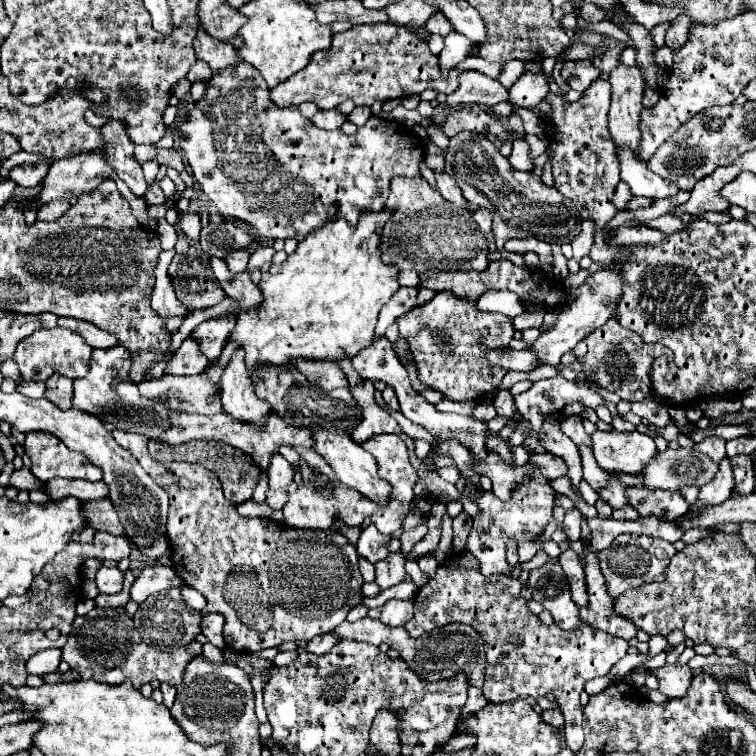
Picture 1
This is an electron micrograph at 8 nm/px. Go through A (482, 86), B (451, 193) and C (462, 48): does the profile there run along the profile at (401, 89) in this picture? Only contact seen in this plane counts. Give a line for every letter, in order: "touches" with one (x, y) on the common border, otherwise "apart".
A: touches (472, 70)
B: apart
C: touches (450, 68)

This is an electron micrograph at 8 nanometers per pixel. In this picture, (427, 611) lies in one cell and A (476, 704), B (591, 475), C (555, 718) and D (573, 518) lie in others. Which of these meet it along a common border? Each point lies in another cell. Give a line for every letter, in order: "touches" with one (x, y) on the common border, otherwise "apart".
A: touches (484, 694)
B: apart
C: touches (563, 718)
D: apart

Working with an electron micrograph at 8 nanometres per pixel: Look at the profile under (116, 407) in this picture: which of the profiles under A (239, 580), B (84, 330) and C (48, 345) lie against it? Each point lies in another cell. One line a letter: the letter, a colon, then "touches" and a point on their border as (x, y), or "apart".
A: touches (131, 432)
B: touches (104, 347)
C: touches (89, 367)

